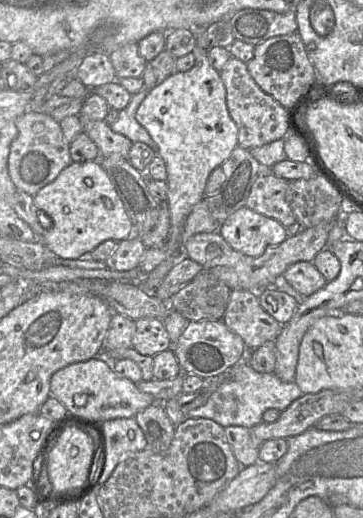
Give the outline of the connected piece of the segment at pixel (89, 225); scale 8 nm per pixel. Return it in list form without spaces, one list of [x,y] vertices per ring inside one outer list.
[[[98,160],[71,162],[49,184],[34,196],[38,210],[46,212],[53,222],[50,230],[38,238],[50,251],[62,259],[79,259],[89,254],[102,242],[120,242],[133,236],[133,224],[108,174]]]

